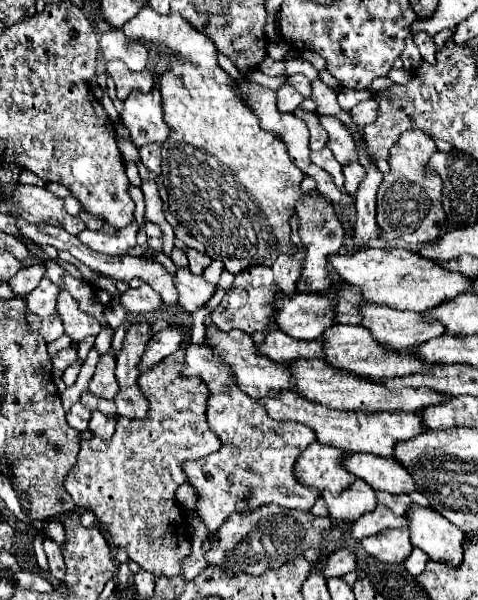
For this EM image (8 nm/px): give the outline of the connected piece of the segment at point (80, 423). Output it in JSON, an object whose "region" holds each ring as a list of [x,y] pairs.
{"region":[[[82,403],[72,405],[72,409],[66,413],[66,421],[70,427],[78,429],[78,431],[86,431],[88,429],[88,421],[90,421],[90,411],[84,409]]]}

